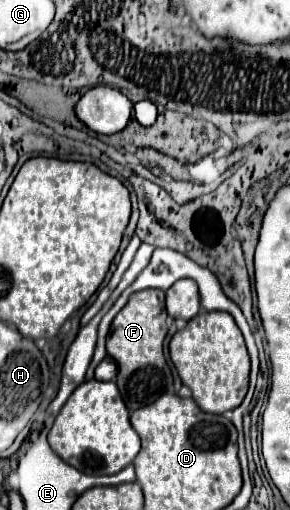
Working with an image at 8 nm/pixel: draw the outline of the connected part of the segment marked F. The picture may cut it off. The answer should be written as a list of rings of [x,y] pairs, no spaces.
[[[141,290],[131,294],[129,302],[115,316],[109,340],[107,354],[117,362],[117,388],[129,412],[135,412],[141,406],[155,402],[165,390],[173,392],[171,370],[163,356],[163,340],[167,336],[167,312],[165,312],[165,294],[161,290]]]

